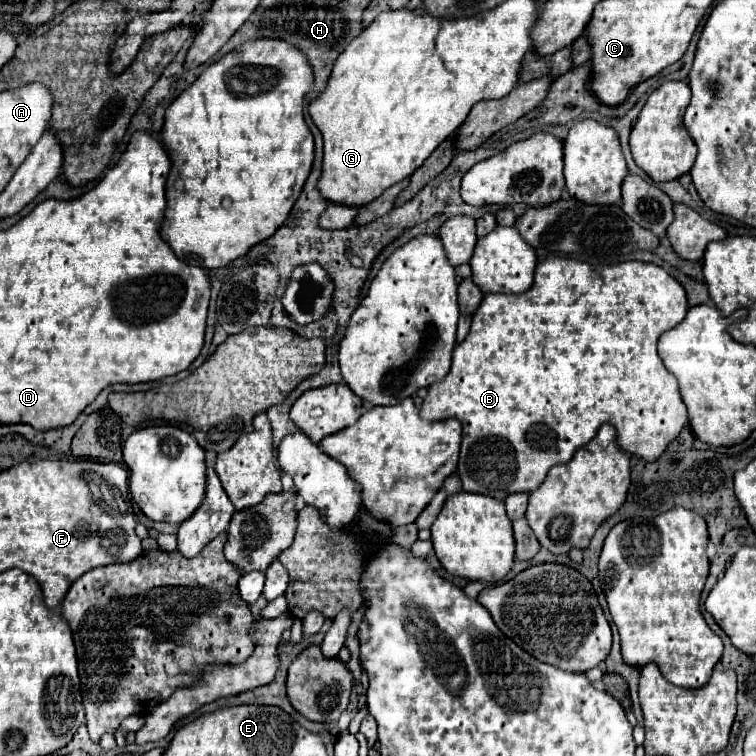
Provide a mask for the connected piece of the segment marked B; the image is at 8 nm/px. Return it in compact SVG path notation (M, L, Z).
M564 257L544 259L538 263L534 285L528 291L518 293L518 295L494 293L494 295L484 297L482 305L472 315L470 333L452 351L450 373L442 381L436 381L434 385L428 387L428 395L424 397L424 403L420 407L420 417L426 421L440 421L440 419L454 417L462 423L462 447L460 447L460 461L458 461L458 475L462 477L462 487L470 493L482 493L494 499L504 499L506 495L516 493L516 491L530 493L538 489L546 473L550 471L550 467L558 463L568 463L572 455L596 435L596 429L602 423L610 423L616 427L618 445L624 451L628 451L630 455L648 459L648 461L656 461L666 449L666 445L678 437L678 433L688 421L686 405L680 397L676 377L664 369L664 363L656 351L656 341L664 331L676 327L684 319L686 311L688 311L688 301L686 301L684 287L658 265L642 263L642 261L624 261L618 265L596 265L594 267L594 265L588 265L576 259L564 259Z

